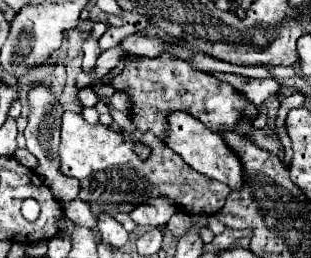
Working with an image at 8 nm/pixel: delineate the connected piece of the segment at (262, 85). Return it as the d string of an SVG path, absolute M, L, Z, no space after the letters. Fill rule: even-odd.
M213 73L217 79L231 83L233 89L243 93L255 107L261 105L265 99L271 95L279 93L279 83L269 77L269 79L245 79L241 75L229 75L229 73Z

